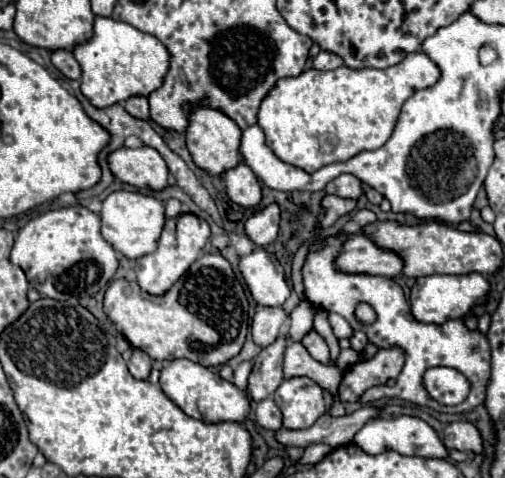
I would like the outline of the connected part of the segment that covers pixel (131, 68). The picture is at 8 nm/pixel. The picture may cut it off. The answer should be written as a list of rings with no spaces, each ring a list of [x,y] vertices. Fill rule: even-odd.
[[[96,17],[93,30],[94,37],[84,45],[74,47],[72,53],[82,67],[80,89],[94,107],[106,109],[134,95],[148,97],[162,85],[162,77],[166,77],[166,69],[170,67],[170,53],[166,53],[162,41],[110,17]]]

